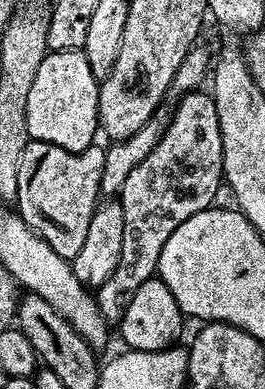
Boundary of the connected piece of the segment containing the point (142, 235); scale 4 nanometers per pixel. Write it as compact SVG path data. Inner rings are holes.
M202 92L186 93L177 98L175 105L178 106L173 106L162 138L136 167L132 167L132 175L124 179L120 194L124 211L120 263L116 263L116 271L112 271L96 291L100 315L104 315L111 327L121 326L124 311L128 311L128 303L132 295L136 295L140 283L157 274L160 251L164 251L168 235L172 235L184 219L192 219L192 215L211 208L218 188L223 188L220 115L216 115L213 96Z

